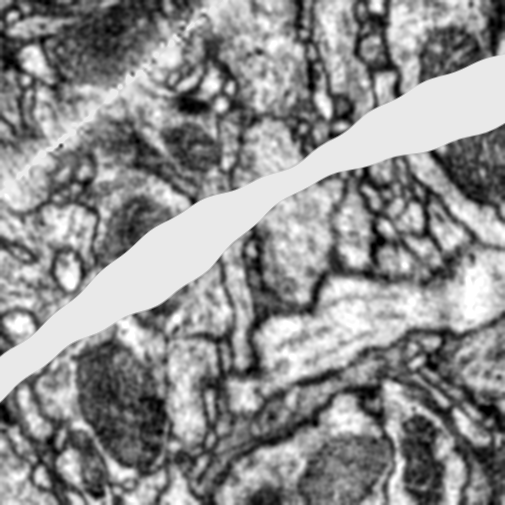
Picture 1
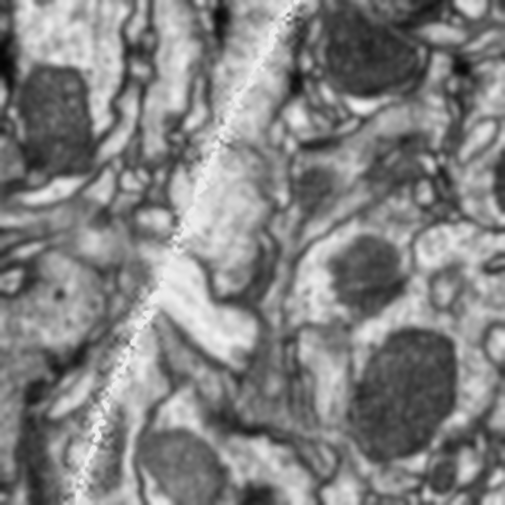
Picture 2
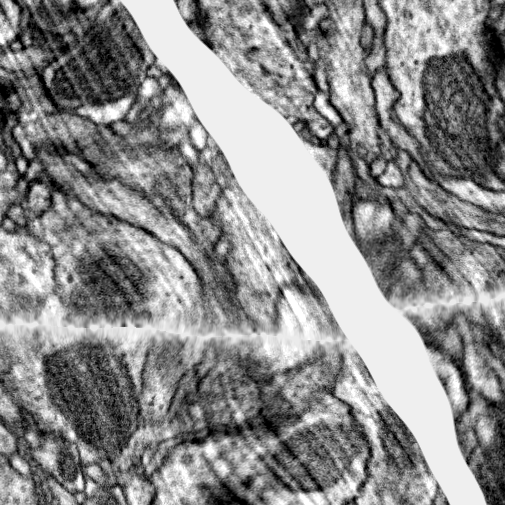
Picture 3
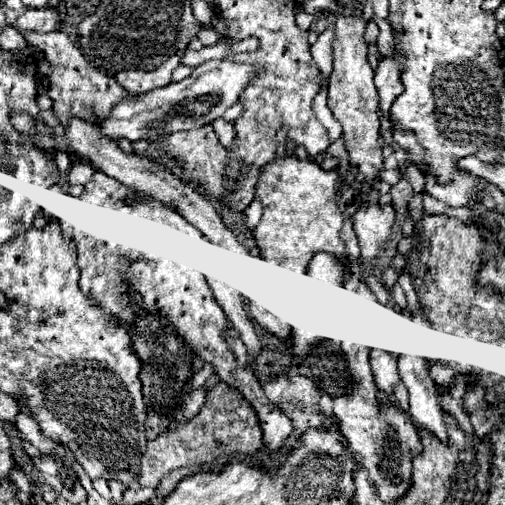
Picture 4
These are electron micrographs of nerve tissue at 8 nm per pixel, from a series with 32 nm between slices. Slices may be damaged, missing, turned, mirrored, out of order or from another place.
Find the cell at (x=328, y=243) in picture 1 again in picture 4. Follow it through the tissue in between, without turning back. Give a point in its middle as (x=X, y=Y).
(x=299, y=224)

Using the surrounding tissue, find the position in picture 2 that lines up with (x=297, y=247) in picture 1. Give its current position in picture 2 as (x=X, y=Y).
(x=224, y=239)

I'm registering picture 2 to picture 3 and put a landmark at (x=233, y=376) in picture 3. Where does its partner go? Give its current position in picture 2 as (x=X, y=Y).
(x=262, y=371)

